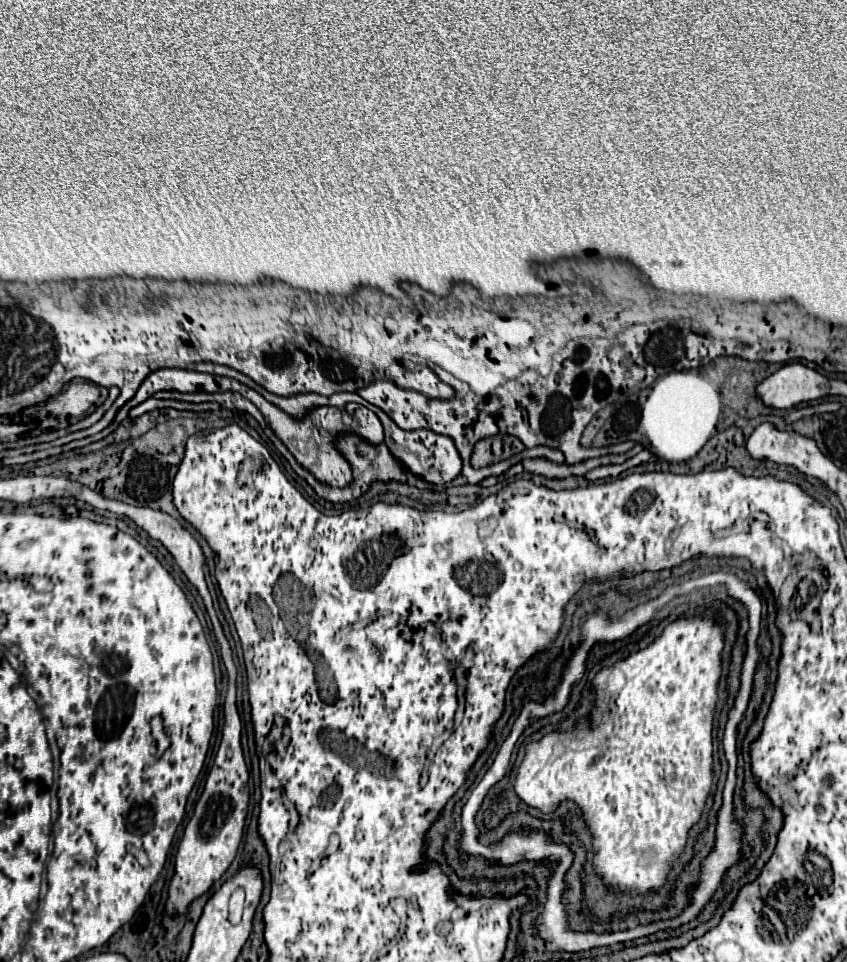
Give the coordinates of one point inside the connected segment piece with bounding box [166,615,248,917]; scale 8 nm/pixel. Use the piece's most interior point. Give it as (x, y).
(211, 838)

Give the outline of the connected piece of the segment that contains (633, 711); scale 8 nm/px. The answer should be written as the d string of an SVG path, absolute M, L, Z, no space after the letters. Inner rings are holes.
M704 613L702 617L694 619L676 619L672 625L668 625L652 645L646 649L632 653L626 661L618 661L614 667L600 671L594 677L594 687L596 687L596 713L592 713L592 721L584 729L576 729L572 733L550 733L544 735L538 743L530 743L526 747L526 757L518 769L514 789L518 797L528 805L542 809L550 813L562 799L574 799L582 807L582 819L588 823L588 829L594 837L594 847L598 849L594 863L596 871L604 877L604 883L612 883L628 893L644 893L646 889L662 887L666 883L666 875L672 867L674 857L684 849L688 829L698 821L700 811L706 803L706 797L712 787L712 711L716 703L716 689L718 689L718 679L722 671L722 661L720 653L724 647L724 627L714 625L710 619L712 613Z

